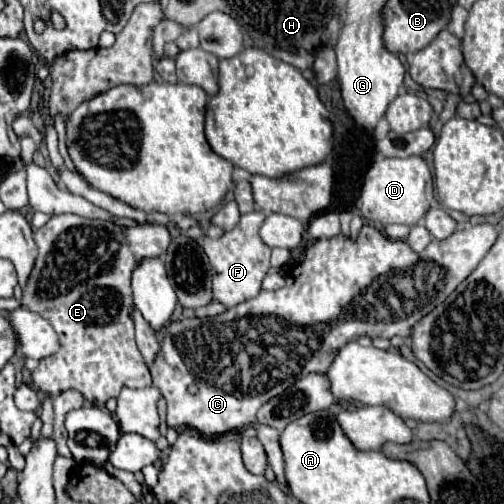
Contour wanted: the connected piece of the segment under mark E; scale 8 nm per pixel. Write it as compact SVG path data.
M76 214L52 216L40 230L34 232L34 242L38 246L38 258L32 274L22 292L20 304L40 316L44 316L56 330L60 338L60 350L48 358L42 358L38 368L32 372L32 388L54 398L64 390L78 390L88 402L104 408L108 398L118 398L124 386L146 388L152 384L150 370L144 364L136 340L132 322L132 270L144 258L158 258L170 244L170 232L166 226L158 224L136 224L120 226L108 220L90 220Z

